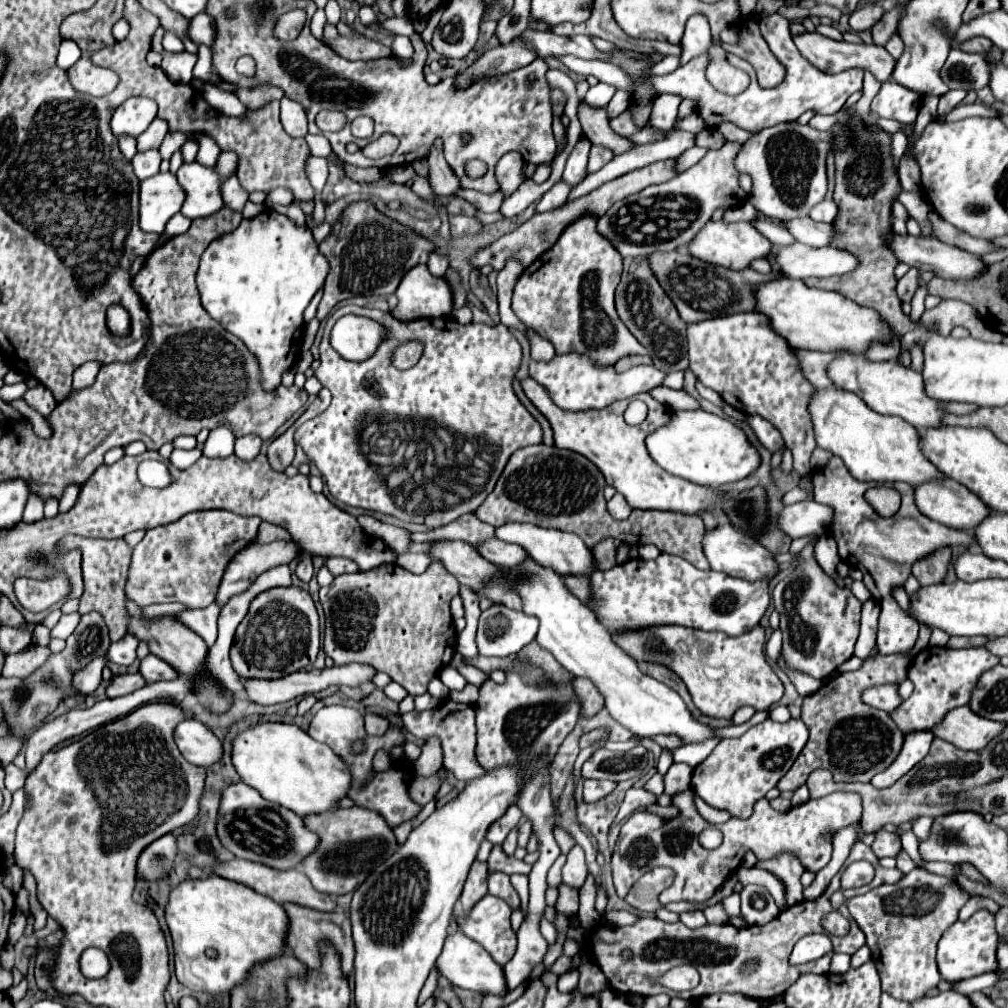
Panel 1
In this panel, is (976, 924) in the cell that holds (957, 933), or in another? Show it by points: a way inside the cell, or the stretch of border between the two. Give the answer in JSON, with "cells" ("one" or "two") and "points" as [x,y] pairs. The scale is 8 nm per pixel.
{"cells":"one","points":[[966,929]]}

